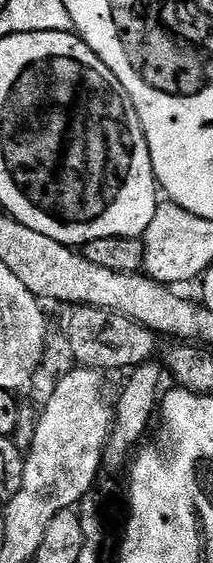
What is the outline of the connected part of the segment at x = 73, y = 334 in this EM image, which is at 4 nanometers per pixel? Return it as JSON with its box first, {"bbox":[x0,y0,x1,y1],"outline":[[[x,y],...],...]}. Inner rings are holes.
{"bbox":[66,306,156,372],"outline":[[[75,306],[69,311],[70,323],[66,326],[66,338],[70,341],[70,350],[74,353],[75,363],[81,364],[83,367],[99,372],[107,372],[106,370],[122,370],[140,366],[151,361],[150,358],[154,354],[154,341],[156,335],[154,331],[146,326],[141,326],[138,322],[133,322],[128,316],[117,314],[111,310],[101,310],[95,306]]]}

